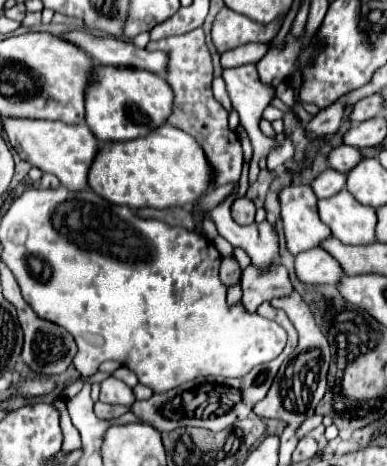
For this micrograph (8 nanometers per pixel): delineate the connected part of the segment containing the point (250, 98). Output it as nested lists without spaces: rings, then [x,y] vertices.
[[[255,66],[229,68],[229,70],[223,72],[223,80],[225,80],[225,84],[227,84],[227,92],[229,92],[229,96],[231,96],[233,108],[237,110],[237,114],[239,114],[239,118],[241,118],[241,124],[245,126],[247,136],[251,138],[251,144],[253,144],[253,160],[251,160],[249,166],[249,185],[251,185],[256,181],[260,172],[258,166],[259,158],[267,156],[267,154],[273,150],[273,146],[275,146],[275,140],[273,140],[273,138],[267,138],[267,136],[261,134],[261,130],[259,130],[261,114],[263,114],[263,110],[271,104],[271,100],[275,98],[275,88],[261,82],[261,78],[259,78]]]

